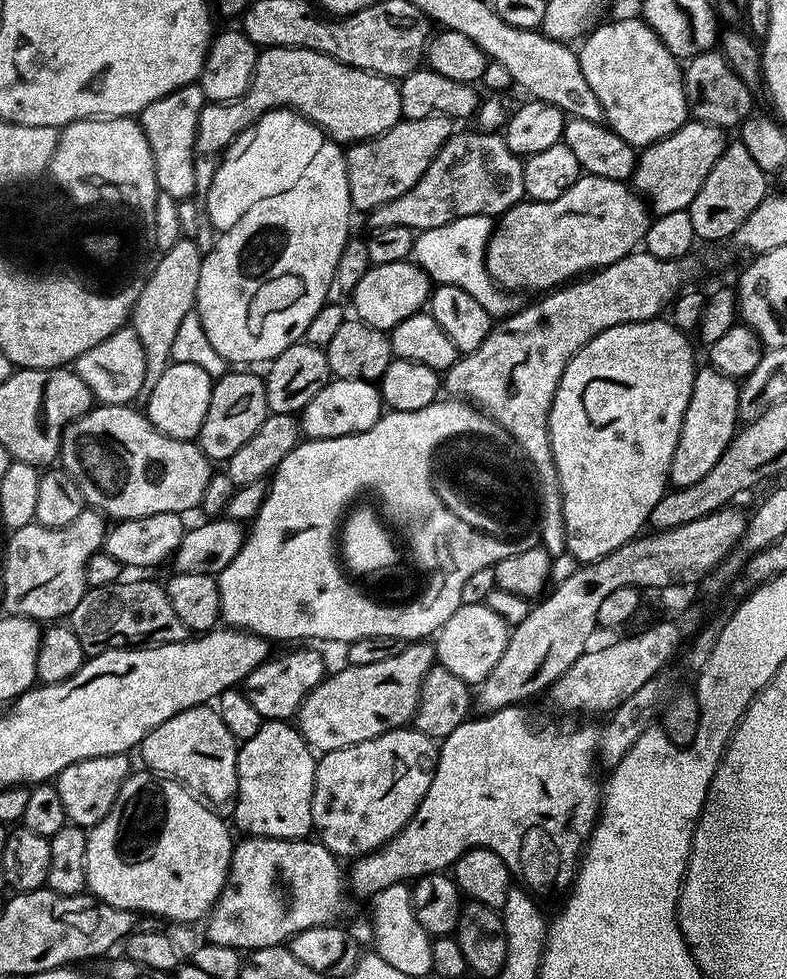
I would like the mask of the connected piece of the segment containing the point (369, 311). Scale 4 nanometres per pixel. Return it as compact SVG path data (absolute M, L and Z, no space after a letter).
M411 259L402 262L374 264L362 274L358 286L350 294L355 319L379 328L381 332L391 333L398 322L410 318L429 303L434 285L428 275L420 269L419 264Z

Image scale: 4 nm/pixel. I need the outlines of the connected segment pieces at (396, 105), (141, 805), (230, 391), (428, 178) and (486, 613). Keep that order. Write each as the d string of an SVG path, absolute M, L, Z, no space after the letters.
M266 48L257 55L256 69L252 75L252 84L248 92L238 100L229 100L226 104L205 103L196 127L196 191L204 194L214 178L217 157L231 146L236 138L248 127L255 125L260 116L271 108L291 108L301 116L321 128L329 139L341 146L359 144L362 140L373 140L401 120L400 89L395 79L380 76L377 72L367 72L349 64L338 62L321 52L305 48Z
M147 770L133 771L118 790L114 806L106 818L87 833L87 891L100 903L133 914L147 914L164 922L177 920L180 924L203 921L225 889L234 847L234 839L227 826L211 810L203 799L189 792L179 780L153 775Z
M229 370L213 383L210 394L210 410L206 410L206 422L202 422L202 430L198 443L208 459L213 462L226 462L239 450L270 415L266 402L266 386L264 376L255 376L252 370Z
M453 131L452 136L442 146L442 150L438 150L434 162L430 162L426 174L422 174L422 178L415 186L406 190L406 194L402 194L402 198L394 198L394 202L386 202L374 211L367 213L367 227L374 229L382 226L406 226L417 233L422 233L431 228L446 226L446 222L454 222L458 218L467 216L499 218L504 215L506 210L521 203L525 199L524 160L512 153L510 146L506 146L504 137L499 131L475 131Z
M486 603L461 604L446 621L434 637L436 658L439 664L446 666L450 674L458 674L470 686L479 686L484 679L498 666L502 650L506 650L510 626L498 616Z

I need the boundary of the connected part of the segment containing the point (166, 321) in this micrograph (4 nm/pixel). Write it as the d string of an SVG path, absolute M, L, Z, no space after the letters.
M182 238L172 248L167 249L156 268L151 269L145 285L140 289L139 296L132 308L130 326L138 334L142 342L143 353L146 354L146 373L141 389L136 395L135 405L147 407L150 394L154 392L155 384L171 363L174 337L182 319L195 307L197 286L201 276L202 250L194 244L193 239Z

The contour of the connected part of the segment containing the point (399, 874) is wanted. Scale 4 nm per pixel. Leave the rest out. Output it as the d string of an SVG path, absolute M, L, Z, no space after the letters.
M524 706L500 708L496 712L477 715L477 720L475 718L466 719L462 722L462 726L458 726L458 730L454 730L454 734L450 734L443 740L438 748L436 769L432 775L430 790L426 790L418 810L406 822L404 829L393 840L383 844L381 848L377 848L375 852L369 852L368 855L351 861L351 891L353 888L358 895L371 898L376 892L385 890L388 886L412 882L421 876L443 873L445 870L451 869L455 861L472 848L489 848L498 854L498 857L502 858L502 862L509 868L511 875L517 881L520 879L522 882L520 884L532 894L535 894L534 892L552 892L555 888L565 887L564 889L567 889L575 881L578 861L592 836L592 831L596 828L596 821L601 809L602 784L600 780L596 781L596 776L592 773L595 768L598 768L597 752L601 729L592 724L580 724L577 728L563 728L560 724L539 724L526 709L527 707Z

